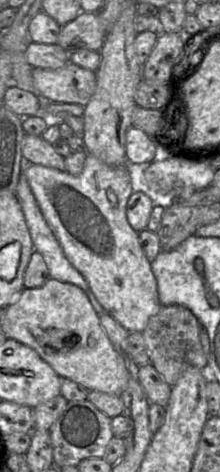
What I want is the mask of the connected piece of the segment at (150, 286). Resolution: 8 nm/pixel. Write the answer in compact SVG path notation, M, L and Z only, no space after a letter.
M87 154L84 168L79 175L36 164L26 164L24 174L44 219L52 229L65 256L83 275L98 302L130 333L143 332L150 318L162 306L151 262L140 244L139 232L131 227L126 216L127 202L133 192L133 179L127 164L112 166Z

